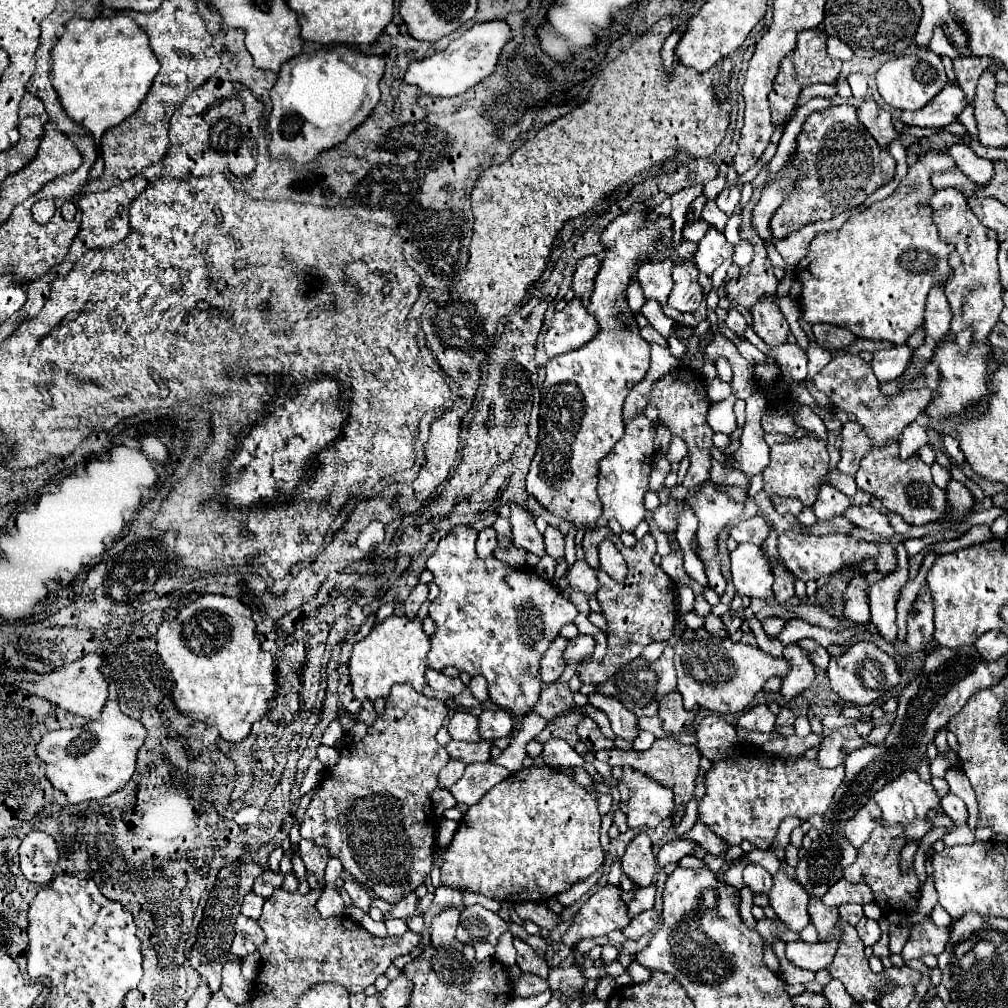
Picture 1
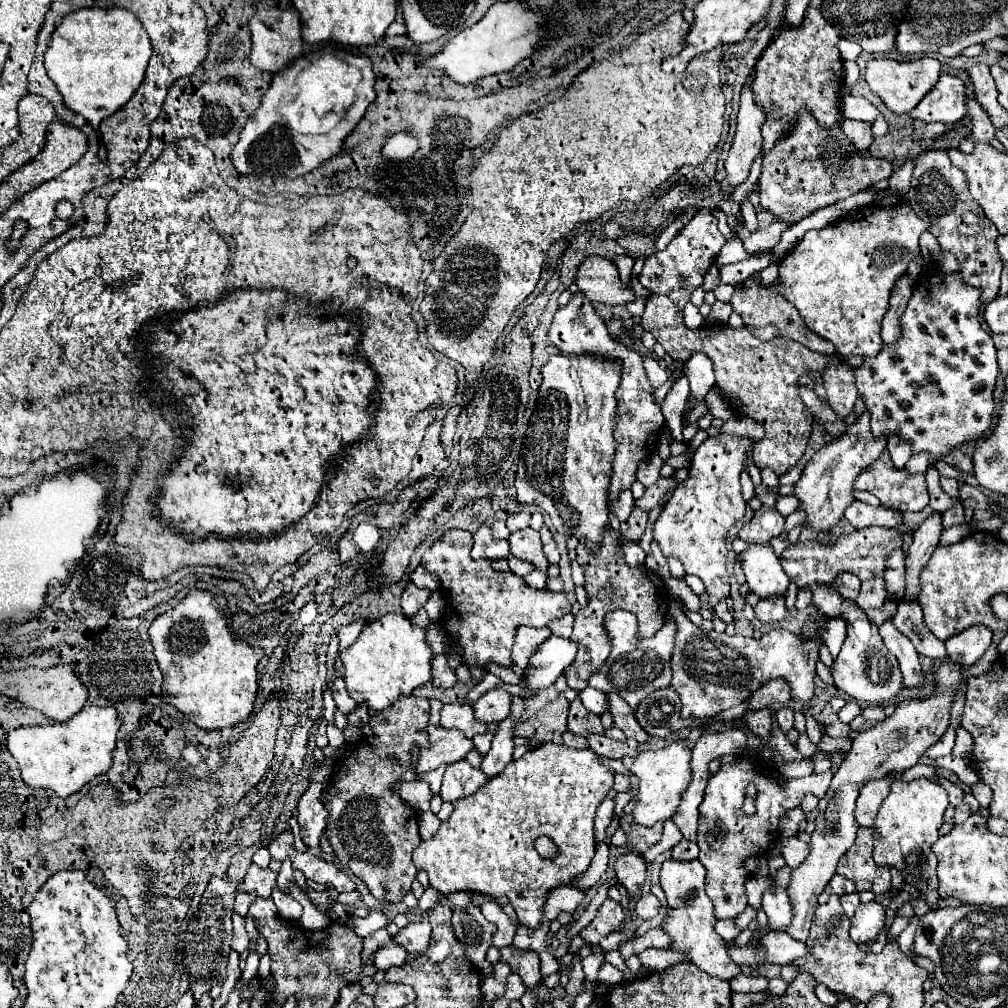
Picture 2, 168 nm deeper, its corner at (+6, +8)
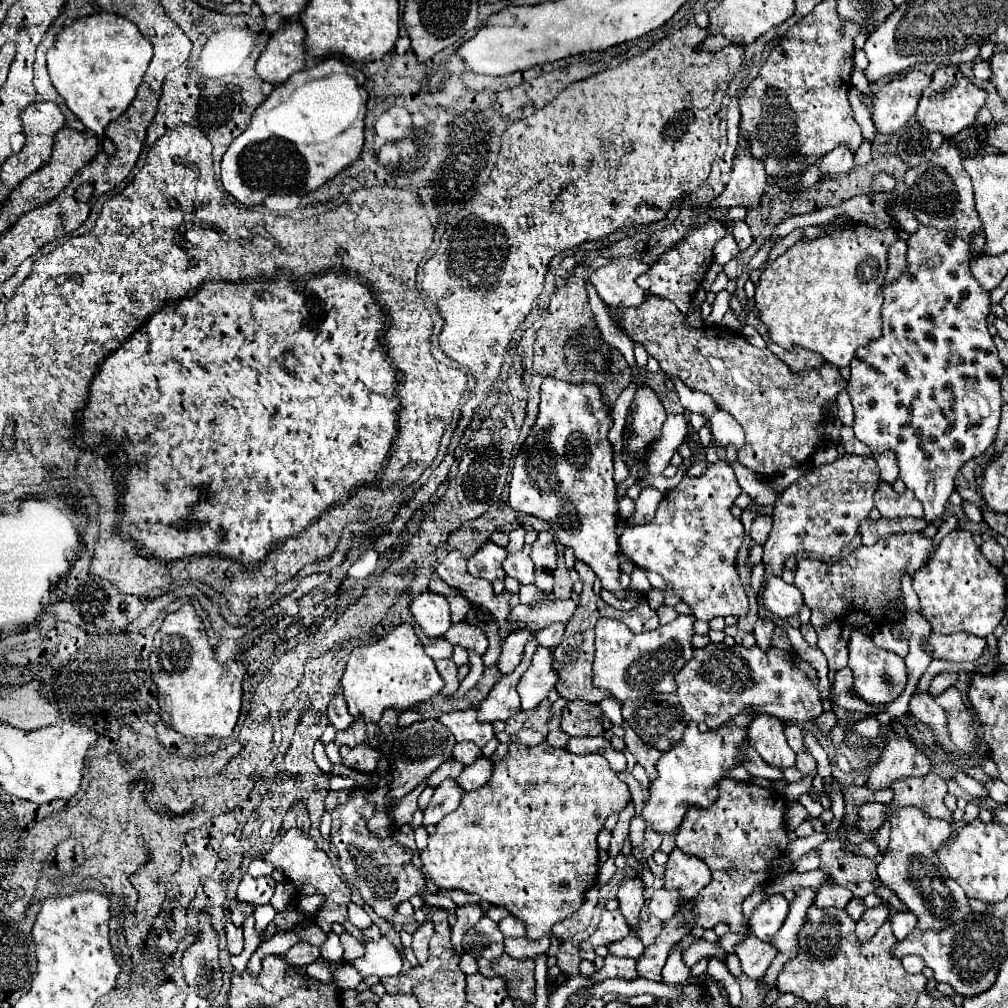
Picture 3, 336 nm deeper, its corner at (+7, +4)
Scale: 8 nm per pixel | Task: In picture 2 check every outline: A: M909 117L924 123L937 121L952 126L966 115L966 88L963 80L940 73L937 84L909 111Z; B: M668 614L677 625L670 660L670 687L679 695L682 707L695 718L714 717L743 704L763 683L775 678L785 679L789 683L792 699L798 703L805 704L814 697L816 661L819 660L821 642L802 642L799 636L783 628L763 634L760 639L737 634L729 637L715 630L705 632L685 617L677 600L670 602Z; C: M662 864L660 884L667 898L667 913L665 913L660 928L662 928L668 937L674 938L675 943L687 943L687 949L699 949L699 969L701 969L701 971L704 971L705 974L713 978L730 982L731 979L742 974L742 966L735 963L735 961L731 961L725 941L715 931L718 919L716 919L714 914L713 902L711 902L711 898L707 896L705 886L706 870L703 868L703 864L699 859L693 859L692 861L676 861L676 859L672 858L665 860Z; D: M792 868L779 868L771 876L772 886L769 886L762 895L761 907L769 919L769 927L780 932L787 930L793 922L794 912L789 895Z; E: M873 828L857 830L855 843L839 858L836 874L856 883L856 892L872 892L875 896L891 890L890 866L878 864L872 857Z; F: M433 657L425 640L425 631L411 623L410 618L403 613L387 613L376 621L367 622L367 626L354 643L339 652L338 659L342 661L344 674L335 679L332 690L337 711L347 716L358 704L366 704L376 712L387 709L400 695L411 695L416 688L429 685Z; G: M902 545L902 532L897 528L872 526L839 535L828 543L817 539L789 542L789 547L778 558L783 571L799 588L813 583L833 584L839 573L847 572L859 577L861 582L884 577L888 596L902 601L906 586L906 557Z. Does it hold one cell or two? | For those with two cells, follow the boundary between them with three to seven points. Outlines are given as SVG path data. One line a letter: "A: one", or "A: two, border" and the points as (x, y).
A: one
B: one
C: one
D: one
E: one
F: two, border (342, 677), (348, 695), (357, 704)
G: two, border (900, 547), (898, 546), (886, 559), (884, 576)

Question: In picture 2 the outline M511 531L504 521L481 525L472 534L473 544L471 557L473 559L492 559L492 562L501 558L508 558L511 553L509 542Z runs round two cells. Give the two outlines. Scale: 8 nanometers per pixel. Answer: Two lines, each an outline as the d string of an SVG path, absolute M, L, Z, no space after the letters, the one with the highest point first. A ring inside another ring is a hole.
M496 521L492 524L489 524L492 537L496 540L507 540L508 537L510 537L511 531L509 531L509 528L505 524L504 521Z
M488 523L481 525L472 534L473 544L471 557L473 559L492 559L492 562L501 558L508 558L511 547L506 540L496 540L492 537L492 532Z

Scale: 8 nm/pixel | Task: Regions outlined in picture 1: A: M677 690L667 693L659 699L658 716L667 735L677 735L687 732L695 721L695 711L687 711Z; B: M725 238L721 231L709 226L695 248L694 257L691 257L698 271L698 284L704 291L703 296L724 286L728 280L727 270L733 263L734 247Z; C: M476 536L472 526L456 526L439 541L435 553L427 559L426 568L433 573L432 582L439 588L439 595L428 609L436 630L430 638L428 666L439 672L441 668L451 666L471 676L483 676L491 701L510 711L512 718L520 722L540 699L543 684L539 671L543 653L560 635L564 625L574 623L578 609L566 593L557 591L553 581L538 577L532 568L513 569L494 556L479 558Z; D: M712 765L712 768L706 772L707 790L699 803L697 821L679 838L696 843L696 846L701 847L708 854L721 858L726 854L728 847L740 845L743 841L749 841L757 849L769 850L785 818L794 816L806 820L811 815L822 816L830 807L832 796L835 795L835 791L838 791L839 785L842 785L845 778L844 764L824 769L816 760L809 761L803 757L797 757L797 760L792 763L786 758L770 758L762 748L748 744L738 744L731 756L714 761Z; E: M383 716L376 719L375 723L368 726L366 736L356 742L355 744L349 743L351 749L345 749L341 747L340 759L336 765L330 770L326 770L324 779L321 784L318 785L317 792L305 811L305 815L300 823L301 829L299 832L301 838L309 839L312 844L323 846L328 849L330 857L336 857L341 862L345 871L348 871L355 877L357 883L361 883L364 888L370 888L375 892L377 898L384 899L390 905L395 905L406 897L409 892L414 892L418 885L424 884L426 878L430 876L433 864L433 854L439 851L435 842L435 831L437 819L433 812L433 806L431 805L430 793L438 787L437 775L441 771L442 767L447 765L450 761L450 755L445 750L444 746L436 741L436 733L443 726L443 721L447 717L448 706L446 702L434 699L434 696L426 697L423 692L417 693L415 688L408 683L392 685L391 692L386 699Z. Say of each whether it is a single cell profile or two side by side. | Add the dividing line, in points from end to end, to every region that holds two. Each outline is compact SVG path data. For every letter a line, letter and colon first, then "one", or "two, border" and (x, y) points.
A: one
B: two, border (730, 259), (727, 258), (712, 273), (710, 279), (710, 286), (712, 288)
C: one
D: two, border (697, 818), (704, 822), (727, 847)
E: one

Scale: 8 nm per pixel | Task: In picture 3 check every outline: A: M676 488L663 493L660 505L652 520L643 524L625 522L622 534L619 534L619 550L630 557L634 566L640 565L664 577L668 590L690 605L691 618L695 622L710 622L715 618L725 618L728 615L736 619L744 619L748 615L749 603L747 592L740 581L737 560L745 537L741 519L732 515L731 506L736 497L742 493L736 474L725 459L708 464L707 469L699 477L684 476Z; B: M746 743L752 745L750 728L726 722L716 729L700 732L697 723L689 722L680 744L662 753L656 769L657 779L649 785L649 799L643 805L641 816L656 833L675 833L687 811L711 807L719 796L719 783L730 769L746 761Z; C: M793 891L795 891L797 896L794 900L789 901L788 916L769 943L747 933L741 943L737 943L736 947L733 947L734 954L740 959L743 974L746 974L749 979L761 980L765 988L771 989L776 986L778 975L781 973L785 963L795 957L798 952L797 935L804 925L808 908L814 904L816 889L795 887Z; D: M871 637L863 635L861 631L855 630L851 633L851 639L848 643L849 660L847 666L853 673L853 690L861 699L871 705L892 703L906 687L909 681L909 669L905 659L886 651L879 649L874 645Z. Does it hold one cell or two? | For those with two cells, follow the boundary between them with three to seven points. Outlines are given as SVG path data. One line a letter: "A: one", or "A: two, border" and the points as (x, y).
A: one
B: one
C: two, border (769, 941), (776, 951), (761, 979)
D: one

